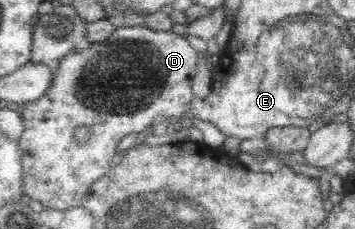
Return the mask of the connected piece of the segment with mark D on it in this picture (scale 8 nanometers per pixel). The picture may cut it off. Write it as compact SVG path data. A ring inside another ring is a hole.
M115 27L115 30L101 42L84 43L79 48L74 49L65 54L63 58L58 62L58 68L53 73L53 78L49 84L49 88L37 98L37 100L31 100L25 104L25 109L20 114L22 123L25 130L22 132L20 139L18 140L19 147L22 150L22 171L23 171L23 194L28 194L31 199L39 201L45 209L56 209L65 211L70 207L82 206L83 198L89 189L89 186L99 178L109 173L111 168L111 158L119 153L117 145L120 140L131 133L138 133L143 136L147 133L149 124L154 121L166 121L167 119L178 119L185 117L185 119L191 119L195 127L197 127L204 134L204 143L212 146L213 148L223 148L223 142L225 142L226 136L210 122L195 118L191 113L191 103L194 100L193 90L191 89L191 82L197 74L197 52L189 45L185 36L177 35L174 31L156 31L147 27ZM80 125L88 126L90 130L90 137L87 142L77 142L73 139L73 130Z

